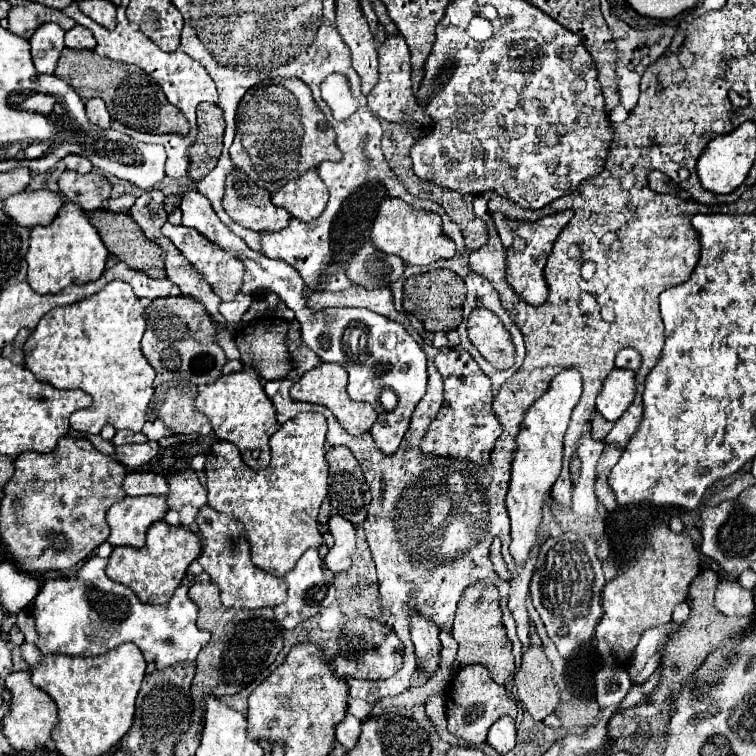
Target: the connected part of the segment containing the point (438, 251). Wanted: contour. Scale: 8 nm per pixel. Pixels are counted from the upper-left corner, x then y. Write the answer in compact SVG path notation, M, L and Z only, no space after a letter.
M386 198L380 204L378 216L370 232L370 240L380 252L400 256L404 264L426 266L442 258L452 258L456 254L452 240L444 236L440 216L434 212L426 212L426 210L414 210L410 204L406 204L400 198Z

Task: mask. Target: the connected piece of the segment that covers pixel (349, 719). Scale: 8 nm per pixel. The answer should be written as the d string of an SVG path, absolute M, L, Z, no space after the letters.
M346 714L346 718L338 724L336 728L336 740L346 748L352 750L360 738L360 720L354 718L352 714Z

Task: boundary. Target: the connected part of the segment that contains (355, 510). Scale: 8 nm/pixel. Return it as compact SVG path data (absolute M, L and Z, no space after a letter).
M346 446L330 448L326 460L330 462L328 500L334 512L354 526L362 524L370 506L370 486L364 480L358 460Z

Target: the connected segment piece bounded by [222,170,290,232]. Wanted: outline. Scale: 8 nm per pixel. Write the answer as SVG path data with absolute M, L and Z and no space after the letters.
M234 170L226 180L226 196L222 200L228 216L256 232L278 232L288 226L290 214L270 202L264 188L258 188L254 180L248 180L240 170Z

